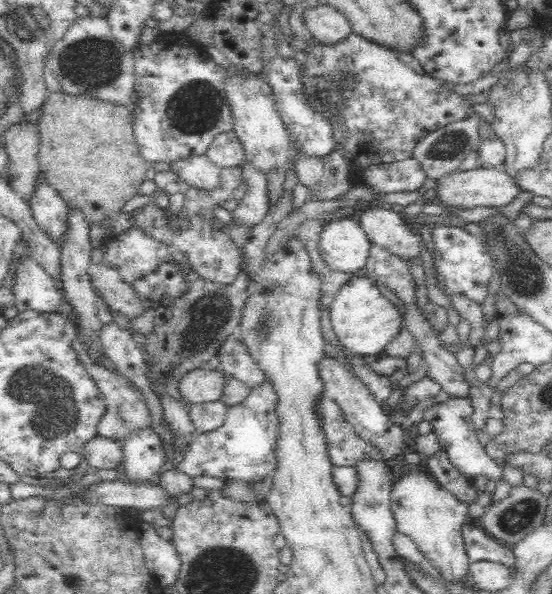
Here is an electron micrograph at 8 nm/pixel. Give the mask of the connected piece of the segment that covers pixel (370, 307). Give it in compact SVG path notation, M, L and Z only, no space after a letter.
M350 276L336 291L330 304L330 321L341 345L352 354L374 355L384 351L400 334L402 314L386 296L374 280L364 276Z

